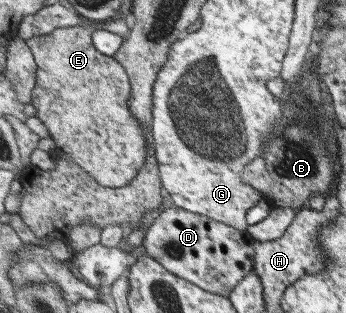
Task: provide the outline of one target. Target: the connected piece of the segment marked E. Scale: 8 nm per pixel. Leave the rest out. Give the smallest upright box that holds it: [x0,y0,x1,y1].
[28,27,149,187]

